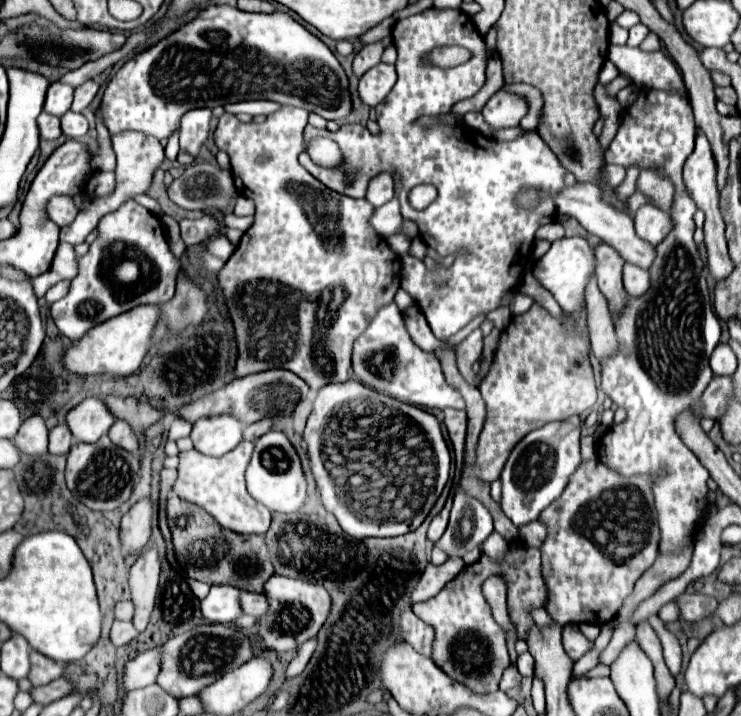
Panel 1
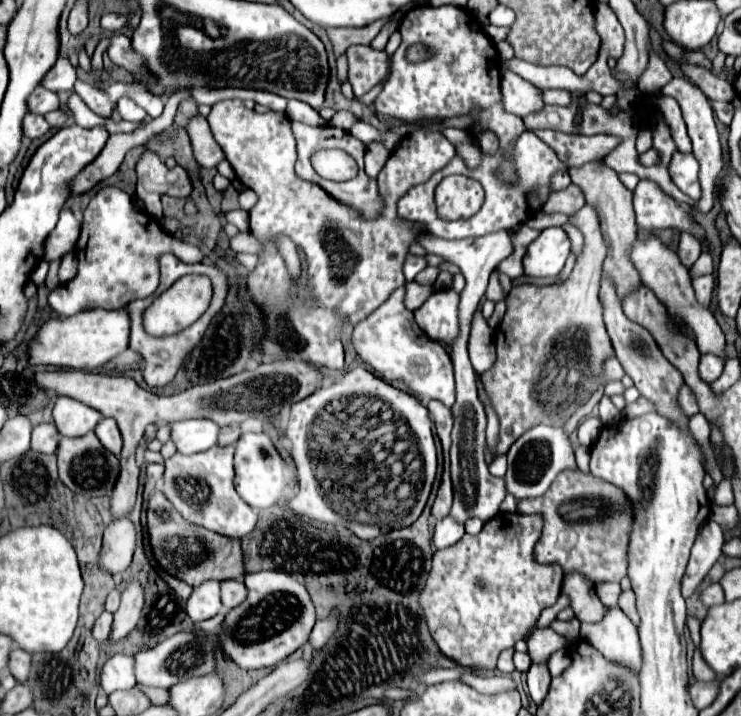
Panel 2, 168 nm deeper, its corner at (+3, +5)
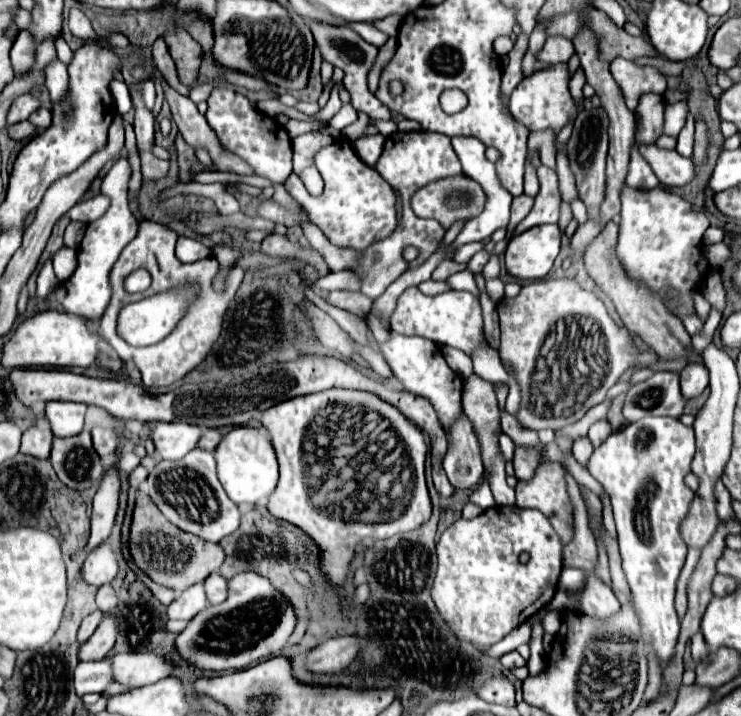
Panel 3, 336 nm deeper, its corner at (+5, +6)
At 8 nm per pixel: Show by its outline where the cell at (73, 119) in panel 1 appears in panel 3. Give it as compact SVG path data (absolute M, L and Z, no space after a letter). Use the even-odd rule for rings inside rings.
M39 108L39 110L35 110L35 112L29 116L29 122L31 122L37 130L45 130L45 128L49 128L49 124L51 124L51 112L49 112L47 108Z

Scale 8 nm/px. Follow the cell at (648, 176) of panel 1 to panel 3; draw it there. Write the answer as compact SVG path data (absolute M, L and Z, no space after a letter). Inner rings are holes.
M687 102L665 104L665 134L677 136L681 132L687 120L687 110L689 110Z

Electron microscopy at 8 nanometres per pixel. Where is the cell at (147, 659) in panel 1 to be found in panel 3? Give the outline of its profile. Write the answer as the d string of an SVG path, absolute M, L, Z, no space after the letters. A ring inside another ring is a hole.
M109 658L99 662L79 662L75 668L75 692L85 696L89 692L103 692L105 684L111 682L111 662Z

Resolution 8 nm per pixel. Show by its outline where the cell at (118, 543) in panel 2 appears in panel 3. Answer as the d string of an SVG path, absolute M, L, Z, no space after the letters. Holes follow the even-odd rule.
M107 542L97 546L91 554L87 554L81 566L81 574L83 574L83 580L91 586L103 586L115 578L117 556L111 552Z

